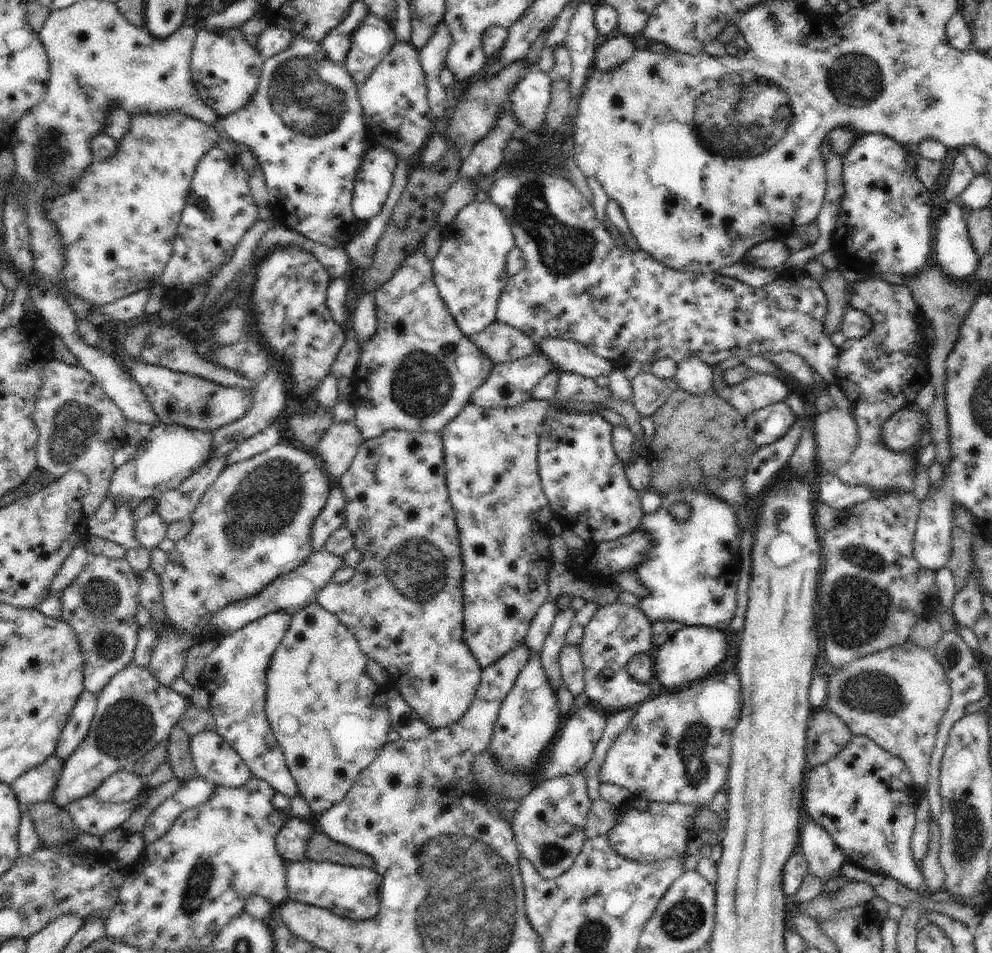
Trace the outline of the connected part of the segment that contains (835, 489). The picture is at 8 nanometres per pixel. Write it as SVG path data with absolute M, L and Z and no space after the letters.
M832 473L819 474L816 479L818 480L818 498L822 503L828 504L839 512L854 508L874 495L870 488L843 483Z

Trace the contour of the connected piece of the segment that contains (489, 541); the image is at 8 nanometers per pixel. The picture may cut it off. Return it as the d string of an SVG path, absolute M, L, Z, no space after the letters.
M532 398L515 407L489 407L488 409L470 402L454 420L451 420L441 430L445 452L447 489L455 512L463 560L463 639L474 658L478 661L482 671L496 664L503 656L506 656L518 645L522 645L525 642L532 619L536 616L542 603L550 599L548 593L548 572L553 564L553 554L550 548L550 539L553 532L548 524L553 518L553 512L542 490L541 478L538 472L537 446L539 443L540 426L552 407L553 402L551 401L539 401Z

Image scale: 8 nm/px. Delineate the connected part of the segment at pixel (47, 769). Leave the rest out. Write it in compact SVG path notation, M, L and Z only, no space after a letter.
M55 754L30 769L11 783L21 812L38 801L52 801L53 790L63 769L63 762Z

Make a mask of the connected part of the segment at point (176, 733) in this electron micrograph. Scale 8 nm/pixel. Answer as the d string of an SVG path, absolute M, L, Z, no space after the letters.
M176 724L168 738L166 761L173 770L174 776L181 782L192 779L197 775L189 751L189 740L191 737L185 731L185 728L182 728L182 725Z

